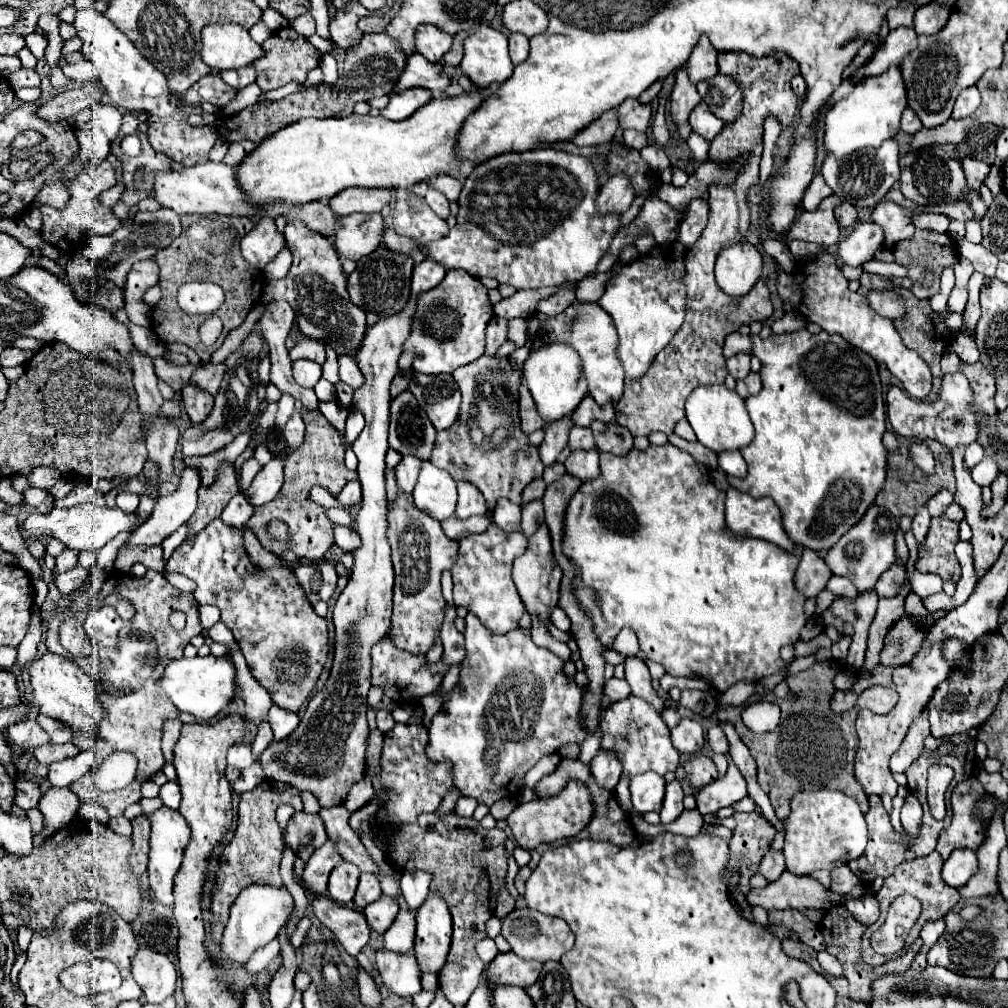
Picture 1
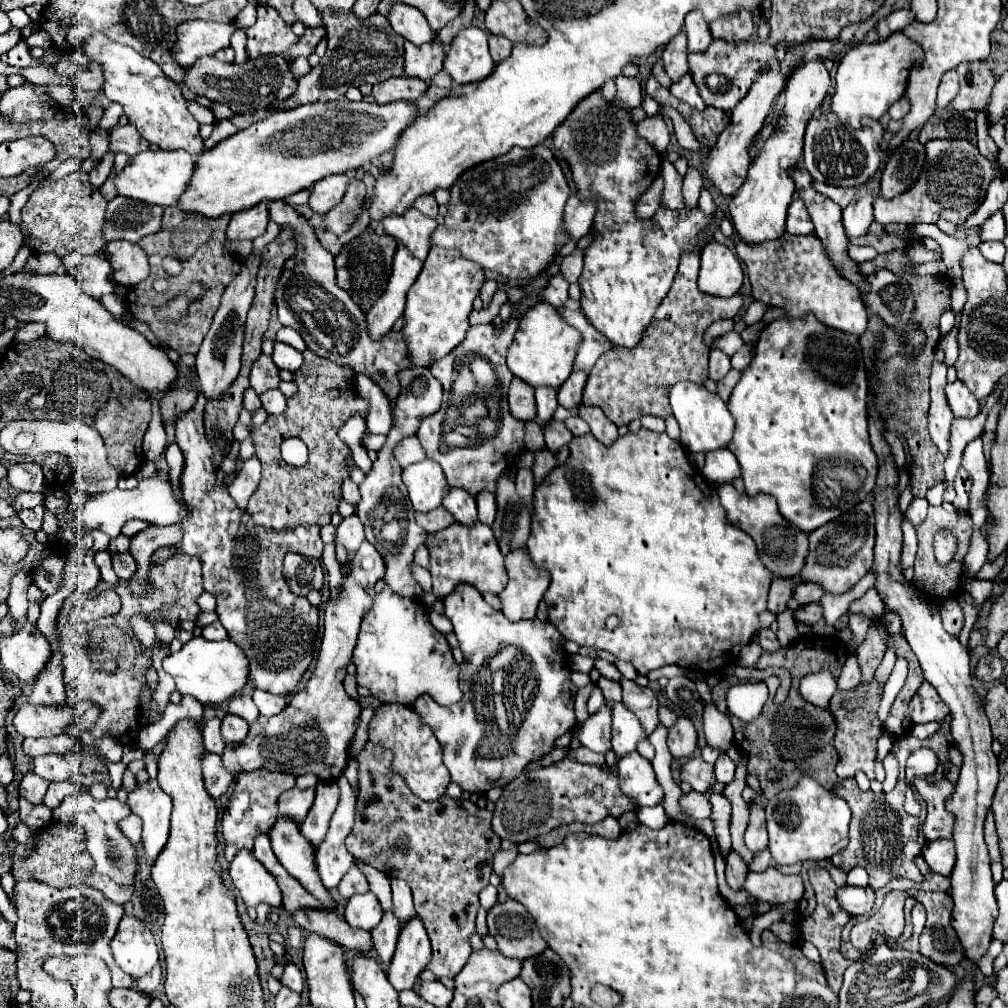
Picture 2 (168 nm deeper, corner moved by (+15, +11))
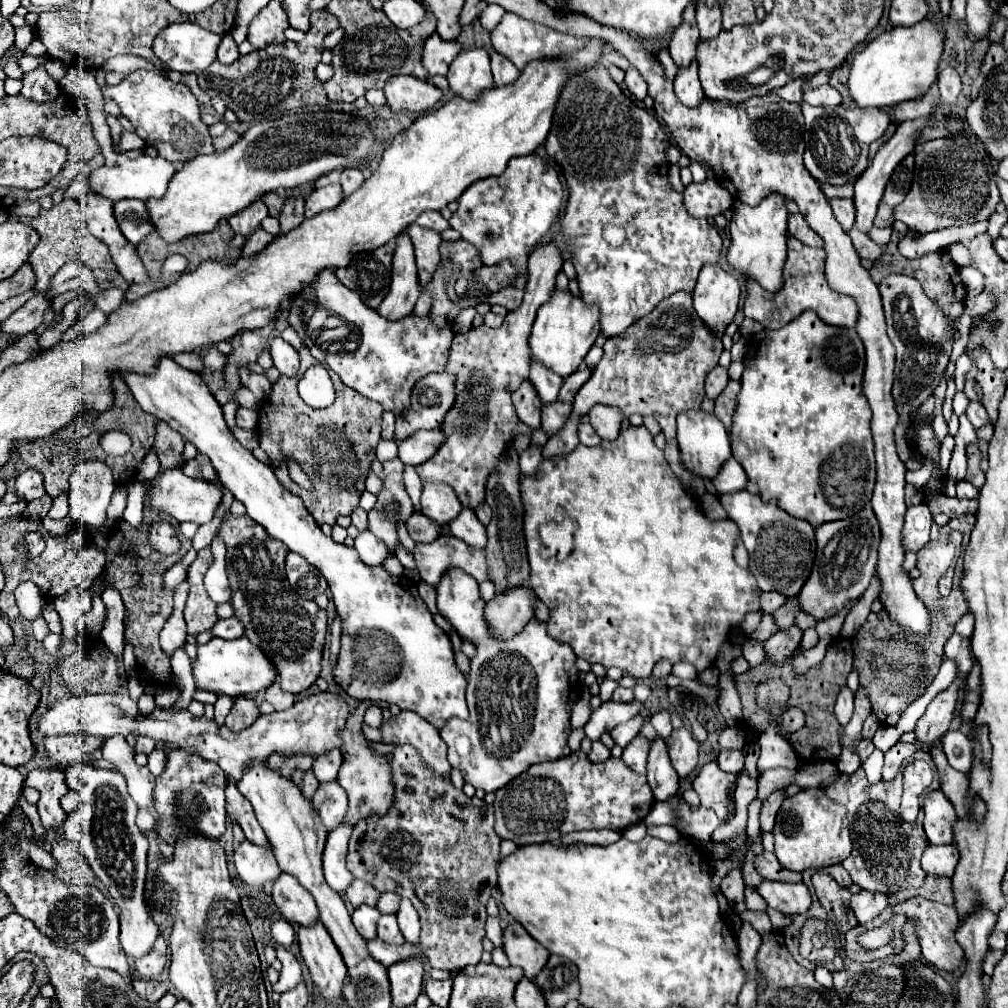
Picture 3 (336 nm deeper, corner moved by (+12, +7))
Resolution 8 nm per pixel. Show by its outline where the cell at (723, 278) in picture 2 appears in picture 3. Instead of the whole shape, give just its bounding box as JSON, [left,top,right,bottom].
[693,263,741,335]

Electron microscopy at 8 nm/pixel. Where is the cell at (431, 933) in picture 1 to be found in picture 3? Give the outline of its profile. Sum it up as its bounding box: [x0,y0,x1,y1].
[387,955,425,1007]

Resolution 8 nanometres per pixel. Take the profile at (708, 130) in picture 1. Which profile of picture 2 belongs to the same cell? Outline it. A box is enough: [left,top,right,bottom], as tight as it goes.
[670,73,706,111]

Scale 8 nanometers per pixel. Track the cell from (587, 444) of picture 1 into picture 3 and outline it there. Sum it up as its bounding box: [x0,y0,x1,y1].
[577,423,601,445]

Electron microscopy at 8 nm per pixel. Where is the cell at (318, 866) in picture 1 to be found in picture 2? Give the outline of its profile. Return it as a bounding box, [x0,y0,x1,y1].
[302,783,340,847]

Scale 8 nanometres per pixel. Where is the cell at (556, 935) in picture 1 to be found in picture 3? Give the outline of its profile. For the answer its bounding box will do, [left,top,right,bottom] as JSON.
[503,921,549,979]

